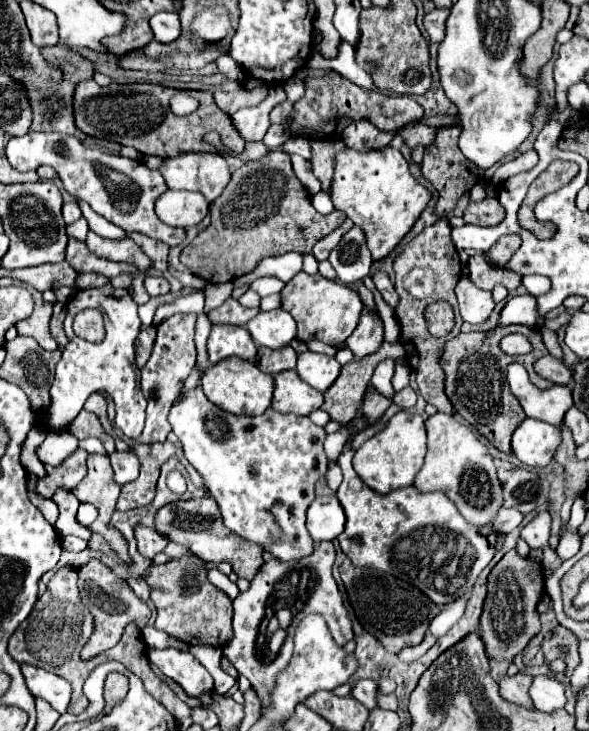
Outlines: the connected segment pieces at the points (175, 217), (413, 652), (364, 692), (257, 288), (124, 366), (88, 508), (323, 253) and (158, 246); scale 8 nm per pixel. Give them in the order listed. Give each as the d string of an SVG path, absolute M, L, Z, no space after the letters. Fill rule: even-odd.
M165 191L155 203L155 213L163 223L185 229L199 225L207 217L209 203L201 193Z
M425 637L421 645L417 645L417 647L405 647L405 649L401 649L401 653L397 653L397 657L401 657L403 661L415 661L415 659L417 659L419 655L423 655L431 645L433 645L433 639L431 639L431 637Z
M373 679L357 681L355 687L353 687L353 691L351 691L351 695L353 695L361 705L365 705L369 711L377 707L377 693L379 693L379 689L377 689L377 683L375 683Z
M261 277L261 281L253 281L251 283L251 289L255 293L259 293L261 297L267 297L267 295L275 295L283 289L283 281L277 279L277 277Z
M103 285L97 289L83 289L73 295L67 303L67 317L65 317L65 335L69 339L61 361L57 363L55 381L51 385L51 405L47 412L45 427L49 433L63 433L69 429L71 421L83 409L87 397L95 391L107 391L115 401L115 425L127 435L137 437L143 431L146 419L147 400L141 387L137 383L137 369L135 369L135 339L141 329L141 319L137 315L137 303L131 299L127 289L113 289L111 285ZM95 307L103 311L105 317L105 339L103 343L87 343L77 337L71 329L73 317L87 309Z
M81 503L81 505L79 505L79 511L77 511L77 521L79 521L83 527L87 527L87 525L91 525L95 519L97 519L97 507L91 505L91 503Z
M347 219L345 223L341 223L329 237L325 237L325 239L321 239L321 241L317 241L317 245L313 247L313 255L315 255L315 259L317 261L323 261L323 259L327 259L329 257L329 253L333 251L333 247L339 243L339 239L349 231L353 227L353 223Z
M129 233L129 237L139 243L145 251L145 255L149 255L153 259L153 267L159 269L161 273L167 271L167 253L169 253L169 247L165 243L159 243L159 241L153 241L145 235L139 235L139 233Z

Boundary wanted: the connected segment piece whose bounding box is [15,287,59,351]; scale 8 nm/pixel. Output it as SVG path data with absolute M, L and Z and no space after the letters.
M27 287L35 299L35 309L31 313L31 317L27 317L25 321L19 321L15 327L19 331L19 335L29 335L33 337L43 349L47 351L55 351L59 345L57 341L49 335L49 319L51 319L51 313L53 313L53 305L43 301L41 293L33 287Z

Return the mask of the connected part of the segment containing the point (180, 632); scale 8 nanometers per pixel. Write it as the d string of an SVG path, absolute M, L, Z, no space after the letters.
M193 555L183 559L173 559L165 565L155 565L149 569L145 583L151 589L151 601L157 607L155 627L177 637L189 645L209 643L209 645L225 645L233 637L231 617L233 603L231 599L219 591L215 585L207 581L205 563Z

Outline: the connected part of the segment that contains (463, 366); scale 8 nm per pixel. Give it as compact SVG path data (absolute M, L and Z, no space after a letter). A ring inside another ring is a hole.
M505 325L497 327L491 331L473 331L473 333L459 333L455 339L449 339L445 343L443 355L441 355L441 367L445 371L445 395L449 397L451 405L455 407L455 413L461 415L467 423L471 423L483 437L489 439L489 443L503 451L511 453L511 435L519 427L519 423L525 419L525 413L519 405L519 401L513 397L509 391L507 383L507 365L517 361L525 365L525 369L531 375L531 383L535 383L539 389L547 389L553 383L541 379L533 371L533 363L547 355L549 351L545 349L541 341L541 331L537 327L527 327L527 325ZM507 333L523 333L527 339L533 343L533 351L529 355L505 355L499 349L499 339Z

